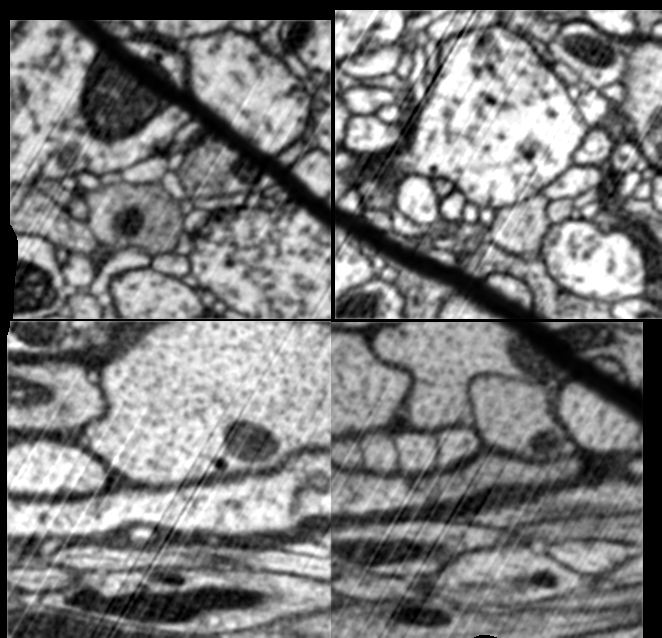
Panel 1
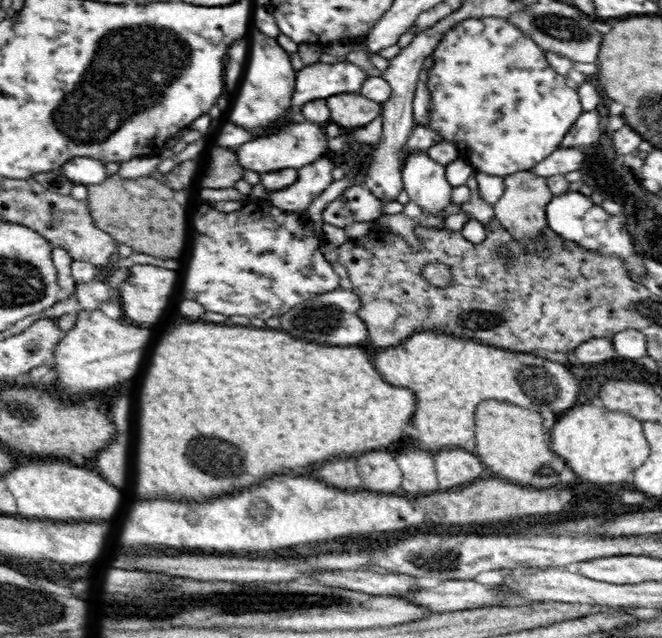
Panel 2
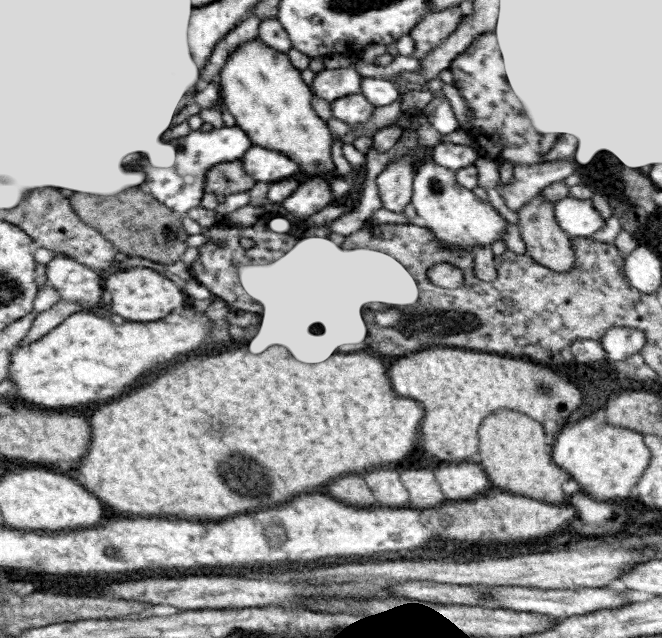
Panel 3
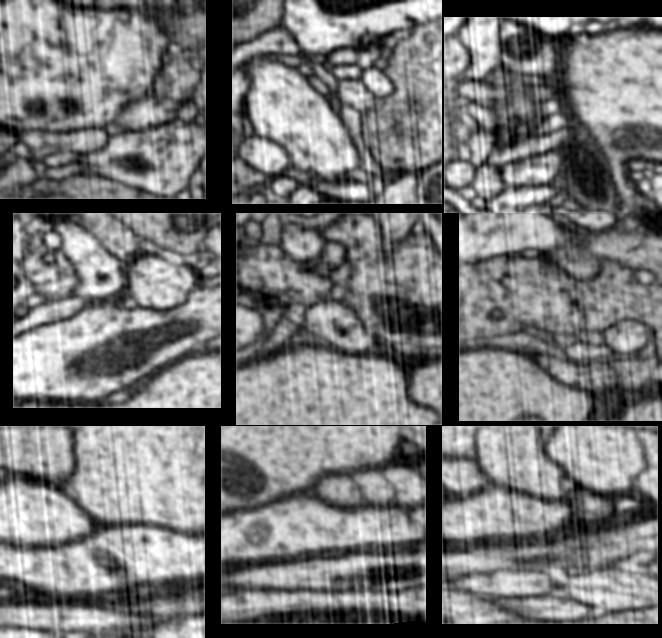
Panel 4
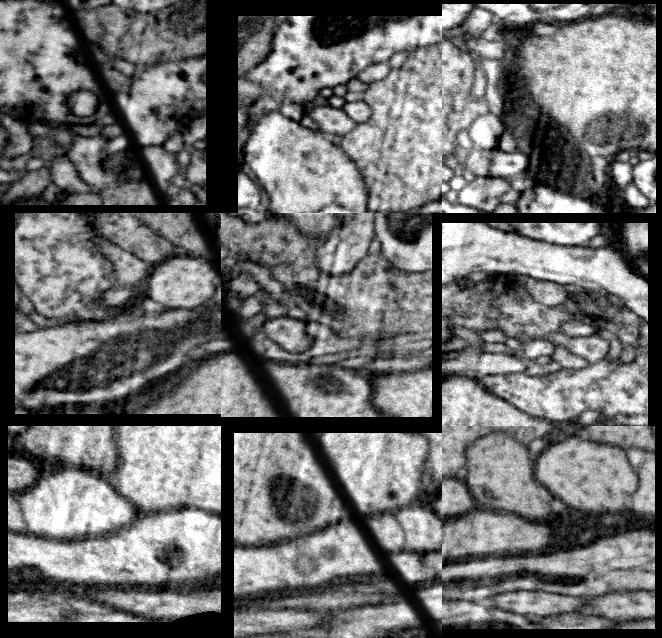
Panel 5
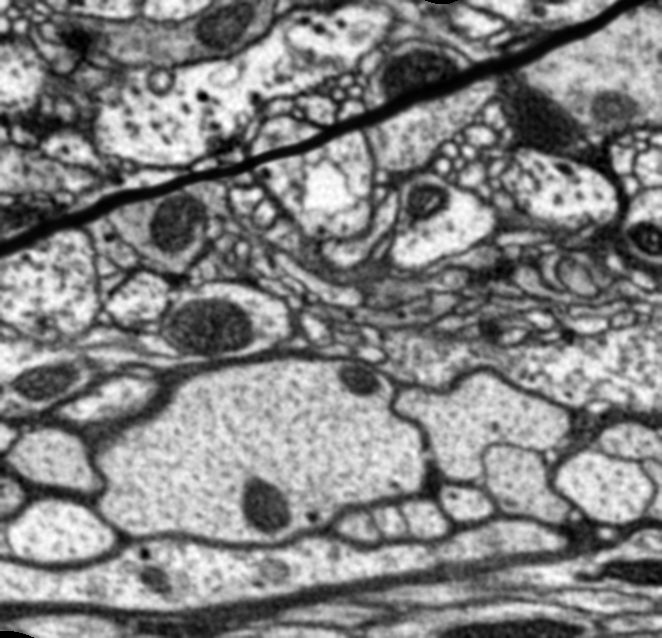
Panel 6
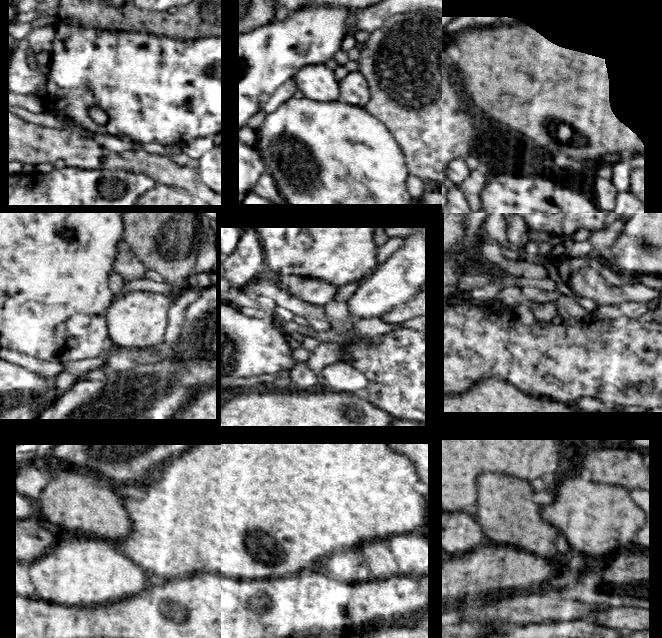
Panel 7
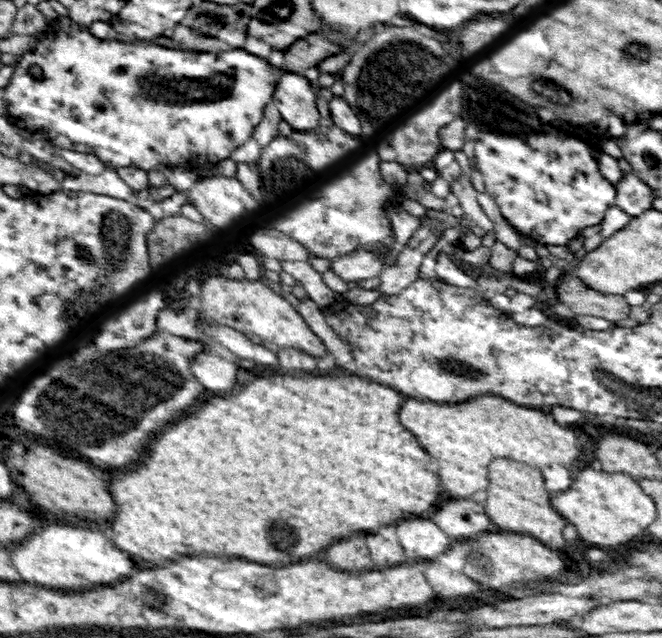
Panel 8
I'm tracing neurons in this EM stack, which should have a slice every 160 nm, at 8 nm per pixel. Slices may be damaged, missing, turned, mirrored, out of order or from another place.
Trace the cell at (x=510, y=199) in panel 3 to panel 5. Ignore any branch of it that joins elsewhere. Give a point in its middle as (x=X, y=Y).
(x=484, y=194)

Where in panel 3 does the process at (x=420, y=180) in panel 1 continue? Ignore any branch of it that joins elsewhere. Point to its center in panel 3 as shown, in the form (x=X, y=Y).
(x=449, y=212)

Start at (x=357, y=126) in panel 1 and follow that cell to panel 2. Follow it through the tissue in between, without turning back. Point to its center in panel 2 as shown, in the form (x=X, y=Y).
(x=349, y=111)

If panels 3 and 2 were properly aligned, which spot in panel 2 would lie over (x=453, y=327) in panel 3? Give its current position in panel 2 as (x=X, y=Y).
(x=447, y=326)

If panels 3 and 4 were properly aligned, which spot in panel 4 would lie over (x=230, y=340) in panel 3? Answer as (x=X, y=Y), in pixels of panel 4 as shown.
(x=245, y=340)

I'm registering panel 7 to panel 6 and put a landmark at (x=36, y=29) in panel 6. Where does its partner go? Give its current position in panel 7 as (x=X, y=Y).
(x=39, y=10)

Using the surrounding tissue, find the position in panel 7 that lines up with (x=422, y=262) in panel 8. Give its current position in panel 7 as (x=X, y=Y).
(x=420, y=298)

